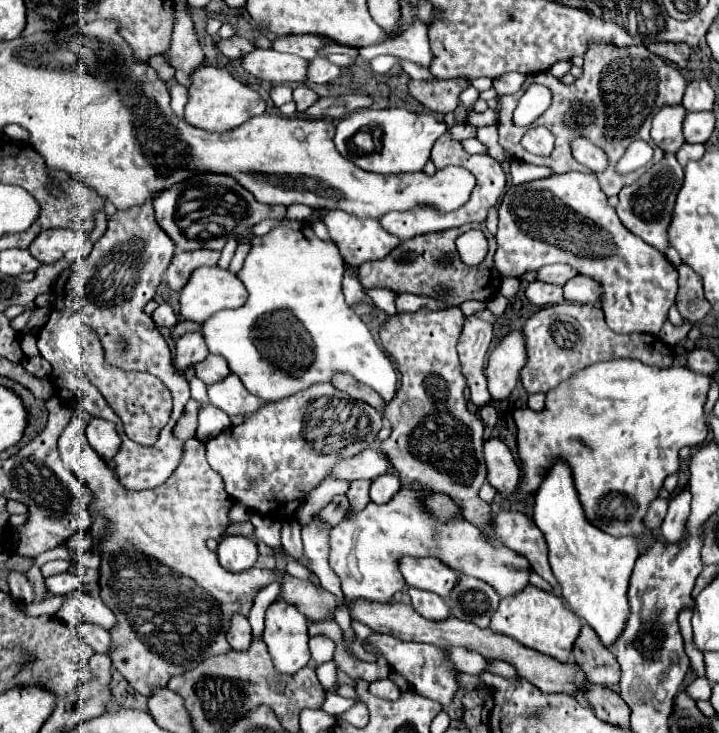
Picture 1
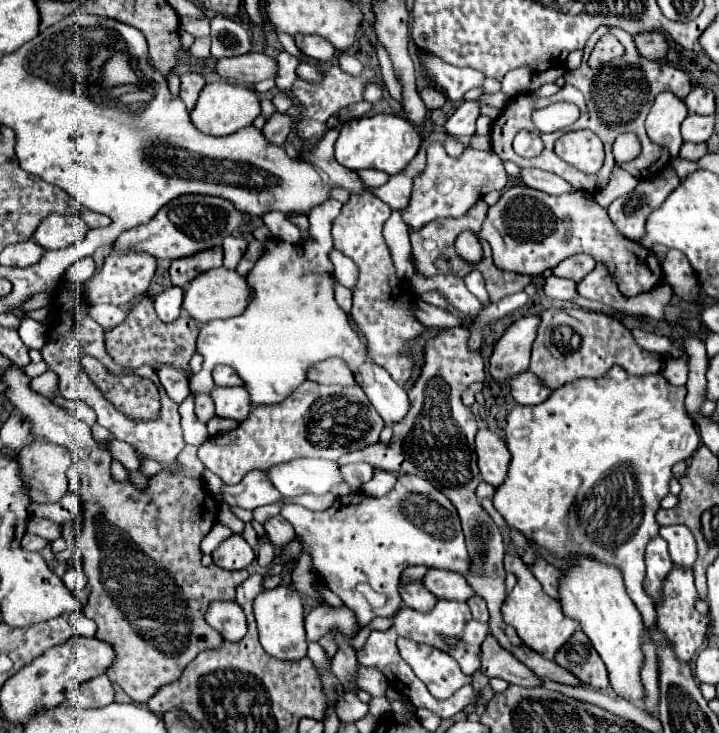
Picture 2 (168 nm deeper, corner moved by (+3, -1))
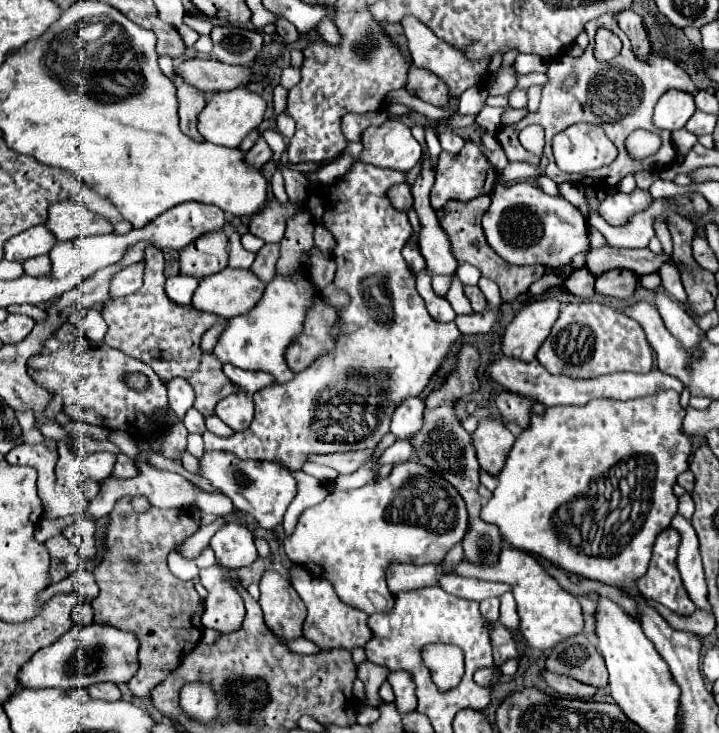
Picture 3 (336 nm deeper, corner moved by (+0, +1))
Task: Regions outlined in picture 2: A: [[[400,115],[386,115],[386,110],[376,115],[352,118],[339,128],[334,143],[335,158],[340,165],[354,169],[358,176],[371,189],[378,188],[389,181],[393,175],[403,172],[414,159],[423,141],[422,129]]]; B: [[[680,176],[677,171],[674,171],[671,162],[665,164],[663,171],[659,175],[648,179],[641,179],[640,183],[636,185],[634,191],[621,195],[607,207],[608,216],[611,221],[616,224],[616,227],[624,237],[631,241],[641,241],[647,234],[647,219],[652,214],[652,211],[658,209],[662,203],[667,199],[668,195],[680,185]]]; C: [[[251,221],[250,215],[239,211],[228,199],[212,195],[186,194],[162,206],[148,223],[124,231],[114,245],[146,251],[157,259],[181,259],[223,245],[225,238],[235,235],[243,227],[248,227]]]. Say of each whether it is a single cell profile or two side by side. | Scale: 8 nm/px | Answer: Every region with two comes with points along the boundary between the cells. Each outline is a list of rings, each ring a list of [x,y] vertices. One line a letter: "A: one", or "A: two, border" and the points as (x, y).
A: two, border (356, 171), (361, 168), (374, 168), (384, 171), (390, 176)
B: one
C: one

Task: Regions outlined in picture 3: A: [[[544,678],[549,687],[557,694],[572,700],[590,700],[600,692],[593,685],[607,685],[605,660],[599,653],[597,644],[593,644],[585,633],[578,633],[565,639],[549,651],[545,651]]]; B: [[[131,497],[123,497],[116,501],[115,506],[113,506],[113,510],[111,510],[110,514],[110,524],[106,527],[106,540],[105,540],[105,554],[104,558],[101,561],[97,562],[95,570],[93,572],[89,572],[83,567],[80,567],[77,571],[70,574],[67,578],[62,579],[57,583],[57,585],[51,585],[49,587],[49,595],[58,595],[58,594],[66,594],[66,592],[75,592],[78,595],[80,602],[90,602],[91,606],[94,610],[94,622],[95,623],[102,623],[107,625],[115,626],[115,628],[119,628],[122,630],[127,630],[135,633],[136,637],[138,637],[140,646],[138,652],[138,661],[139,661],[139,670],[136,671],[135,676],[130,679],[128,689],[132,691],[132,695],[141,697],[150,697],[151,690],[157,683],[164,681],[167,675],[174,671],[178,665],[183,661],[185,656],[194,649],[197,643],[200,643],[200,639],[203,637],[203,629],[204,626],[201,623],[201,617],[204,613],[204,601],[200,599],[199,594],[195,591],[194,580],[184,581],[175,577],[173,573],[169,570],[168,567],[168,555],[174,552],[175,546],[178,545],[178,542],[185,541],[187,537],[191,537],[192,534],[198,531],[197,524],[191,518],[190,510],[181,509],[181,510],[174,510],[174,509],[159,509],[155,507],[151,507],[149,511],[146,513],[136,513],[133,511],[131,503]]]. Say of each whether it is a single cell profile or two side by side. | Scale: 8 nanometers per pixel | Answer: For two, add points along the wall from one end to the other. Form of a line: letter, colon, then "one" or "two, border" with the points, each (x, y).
A: two, border (545, 671), (570, 676), (577, 681), (592, 685)
B: two, border (92, 572), (98, 593), (90, 602)

